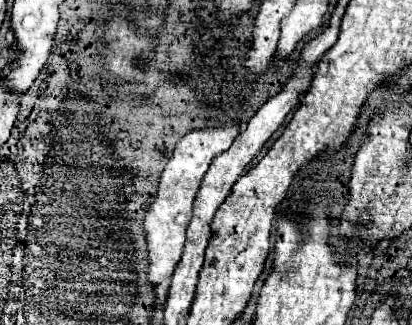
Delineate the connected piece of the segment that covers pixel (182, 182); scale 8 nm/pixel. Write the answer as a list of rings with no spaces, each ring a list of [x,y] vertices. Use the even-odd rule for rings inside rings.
[[[227,124],[221,128],[203,128],[203,130],[191,130],[187,136],[183,136],[175,150],[171,160],[167,162],[165,170],[161,172],[159,178],[159,192],[155,196],[157,208],[151,212],[151,208],[145,214],[145,240],[147,240],[147,258],[149,258],[149,268],[147,268],[147,282],[151,286],[159,286],[163,280],[173,276],[173,268],[179,262],[179,256],[183,252],[183,240],[185,240],[185,230],[191,220],[191,210],[193,210],[193,200],[195,194],[201,186],[201,180],[205,172],[209,170],[211,162],[215,156],[221,152],[229,150],[233,140],[239,134],[237,124]]]

